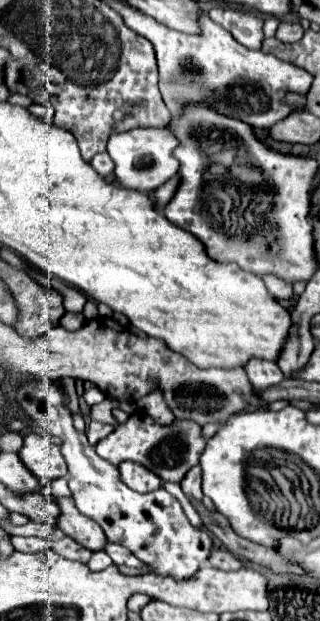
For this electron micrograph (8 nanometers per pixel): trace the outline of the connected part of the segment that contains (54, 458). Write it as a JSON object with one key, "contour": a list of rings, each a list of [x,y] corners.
{"contour":[[[28,434],[24,446],[18,452],[22,464],[40,480],[56,480],[66,476],[66,460],[60,454],[60,446],[50,440],[50,434]]]}

